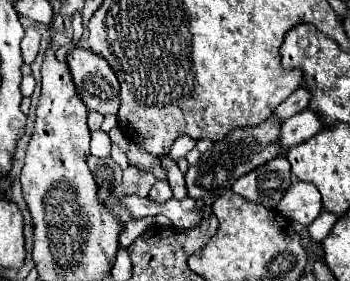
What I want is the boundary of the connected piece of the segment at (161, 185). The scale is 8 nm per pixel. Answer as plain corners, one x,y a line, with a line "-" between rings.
157,180
149,192
149,198
155,200
155,202
167,202
169,198
173,198
171,194
171,188
167,184
167,180

